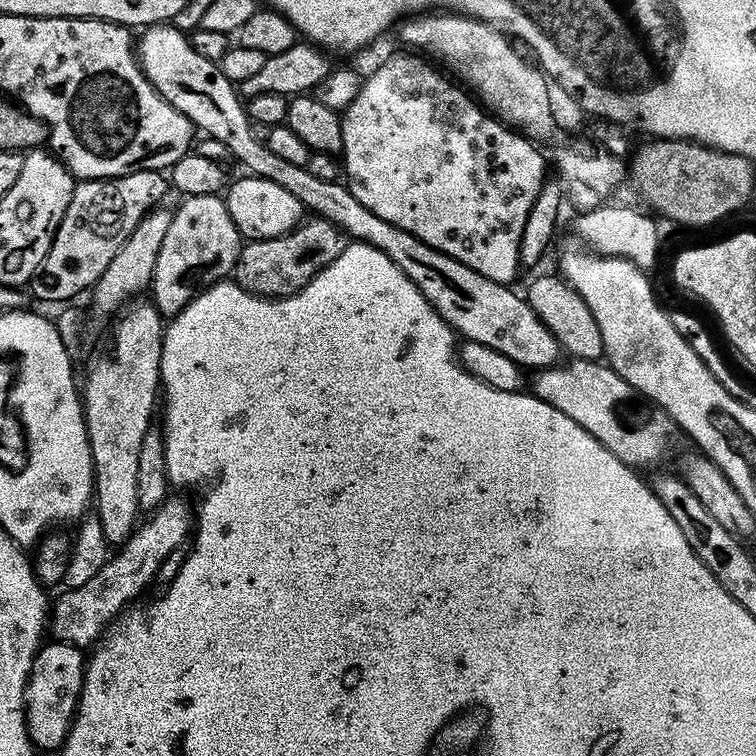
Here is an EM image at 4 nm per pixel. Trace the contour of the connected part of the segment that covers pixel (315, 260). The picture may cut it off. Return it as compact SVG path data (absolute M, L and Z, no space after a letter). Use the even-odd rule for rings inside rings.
M308 218L292 231L269 240L249 240L240 249L240 259L234 269L235 283L256 296L279 298L303 292L325 268L348 251L350 243L338 226L319 218ZM312 219L312 220L308 220Z

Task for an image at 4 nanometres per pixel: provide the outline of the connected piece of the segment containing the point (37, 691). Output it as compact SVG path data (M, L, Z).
M67 642L45 643L36 653L28 684L24 687L24 721L28 723L28 736L37 749L55 753L64 744L64 737L72 726L72 717L80 701L84 685L86 656L79 648Z

